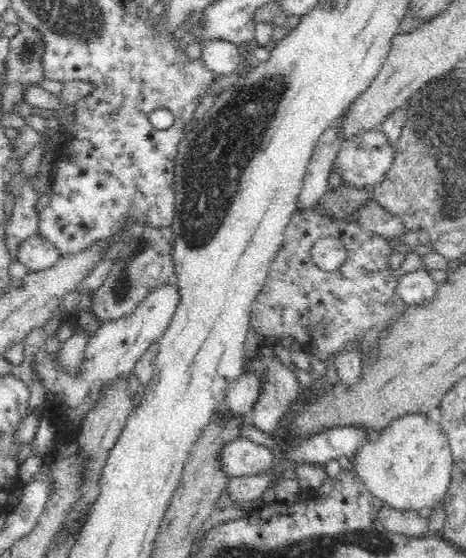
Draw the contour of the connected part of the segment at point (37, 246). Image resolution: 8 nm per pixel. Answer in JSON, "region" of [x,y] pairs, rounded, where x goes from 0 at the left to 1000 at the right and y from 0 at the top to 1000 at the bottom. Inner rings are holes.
{"region":[[[84,419],[58,427],[43,439],[39,457],[39,468],[67,489],[112,480],[129,462],[127,448]]]}

